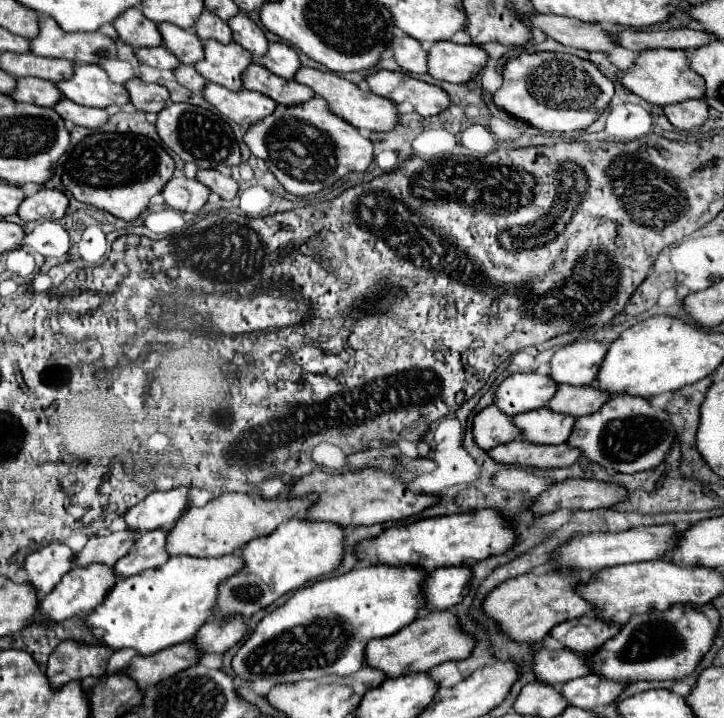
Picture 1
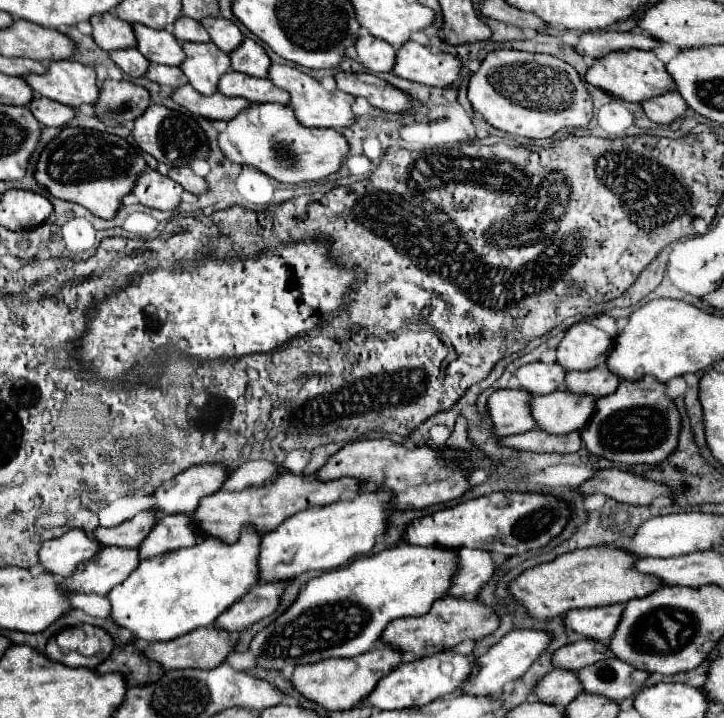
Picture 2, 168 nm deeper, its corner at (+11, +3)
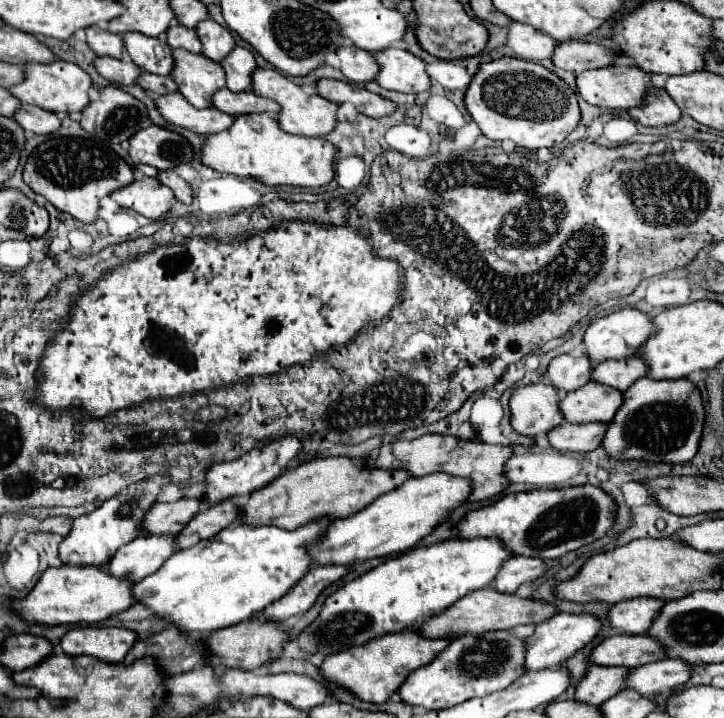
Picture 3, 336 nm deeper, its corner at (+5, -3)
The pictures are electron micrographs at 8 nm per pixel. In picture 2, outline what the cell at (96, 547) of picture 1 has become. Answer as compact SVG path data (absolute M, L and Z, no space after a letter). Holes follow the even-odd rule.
M142 510L134 518L118 526L112 528L98 526L92 536L104 546L138 546L156 526L156 520L158 520L156 510Z

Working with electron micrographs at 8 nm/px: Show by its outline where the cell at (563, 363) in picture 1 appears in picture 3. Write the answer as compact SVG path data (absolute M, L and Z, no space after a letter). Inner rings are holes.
M624 308L624 310L612 312L604 318L598 318L596 322L592 322L588 326L588 330L584 332L582 344L586 348L586 356L590 358L590 362L600 364L600 362L606 362L606 360L634 356L636 350L648 340L652 330L654 330L654 324L644 312L634 310L634 308Z

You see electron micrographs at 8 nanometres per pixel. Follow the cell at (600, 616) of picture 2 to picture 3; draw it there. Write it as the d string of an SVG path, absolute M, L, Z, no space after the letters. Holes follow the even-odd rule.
M634 598L618 602L608 612L608 624L622 634L644 634L662 608L662 600Z

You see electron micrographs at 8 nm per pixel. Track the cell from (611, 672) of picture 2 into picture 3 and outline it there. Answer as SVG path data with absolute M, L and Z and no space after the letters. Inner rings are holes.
M660 660L646 666L638 666L626 674L626 688L636 690L642 696L660 694L666 688L684 684L690 678L690 666L680 660Z

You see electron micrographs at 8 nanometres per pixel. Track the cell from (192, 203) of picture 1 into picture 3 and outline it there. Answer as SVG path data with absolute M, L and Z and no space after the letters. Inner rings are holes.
M140 178L130 186L120 188L110 194L122 208L130 208L150 220L160 220L170 212L174 204L174 192L168 186L162 186L156 178Z

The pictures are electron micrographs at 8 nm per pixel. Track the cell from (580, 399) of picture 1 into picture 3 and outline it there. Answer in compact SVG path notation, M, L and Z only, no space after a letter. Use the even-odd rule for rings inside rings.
M632 356L628 360L608 360L594 366L590 372L590 380L616 388L620 392L626 392L632 386L632 382L646 376L646 372L648 368L644 360L638 356Z

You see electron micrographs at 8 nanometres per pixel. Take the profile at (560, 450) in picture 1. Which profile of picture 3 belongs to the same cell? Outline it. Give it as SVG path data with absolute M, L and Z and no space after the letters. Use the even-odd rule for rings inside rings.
M560 424L548 432L548 442L560 452L590 452L596 450L606 434L608 424Z

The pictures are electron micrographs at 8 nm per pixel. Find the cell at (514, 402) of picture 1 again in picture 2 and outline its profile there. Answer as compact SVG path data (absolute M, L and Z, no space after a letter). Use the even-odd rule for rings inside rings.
M532 362L520 366L516 378L520 380L520 388L530 394L550 394L564 386L566 370L558 362Z

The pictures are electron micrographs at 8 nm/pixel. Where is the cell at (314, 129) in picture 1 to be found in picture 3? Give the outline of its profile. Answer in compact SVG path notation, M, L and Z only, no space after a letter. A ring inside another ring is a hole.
M270 114L236 116L228 130L210 134L202 148L202 162L218 172L240 178L256 178L268 186L322 188L334 180L334 160L338 148L324 138L304 138L286 134Z

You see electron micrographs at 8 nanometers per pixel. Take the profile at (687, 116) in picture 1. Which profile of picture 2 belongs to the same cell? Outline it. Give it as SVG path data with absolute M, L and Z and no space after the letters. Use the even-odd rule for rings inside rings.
M666 92L662 96L642 102L644 114L656 124L670 124L670 122L678 120L680 116L684 116L686 108L688 106L684 104L684 100L678 92Z

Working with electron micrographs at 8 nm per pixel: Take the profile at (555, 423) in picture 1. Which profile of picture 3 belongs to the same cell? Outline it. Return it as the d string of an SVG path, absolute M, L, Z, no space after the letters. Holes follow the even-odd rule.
M588 382L586 386L582 386L580 390L574 390L574 392L568 392L564 400L560 400L560 410L562 410L562 416L566 422L570 424L586 424L586 422L612 422L618 406L622 404L622 392L614 390L614 388L608 388L608 386L602 386L598 382Z

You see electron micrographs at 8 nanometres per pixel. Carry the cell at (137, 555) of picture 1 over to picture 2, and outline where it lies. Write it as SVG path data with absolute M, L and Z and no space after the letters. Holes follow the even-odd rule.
M162 514L156 528L140 544L140 558L152 558L170 550L194 546L198 540L198 528L192 516L186 514Z

